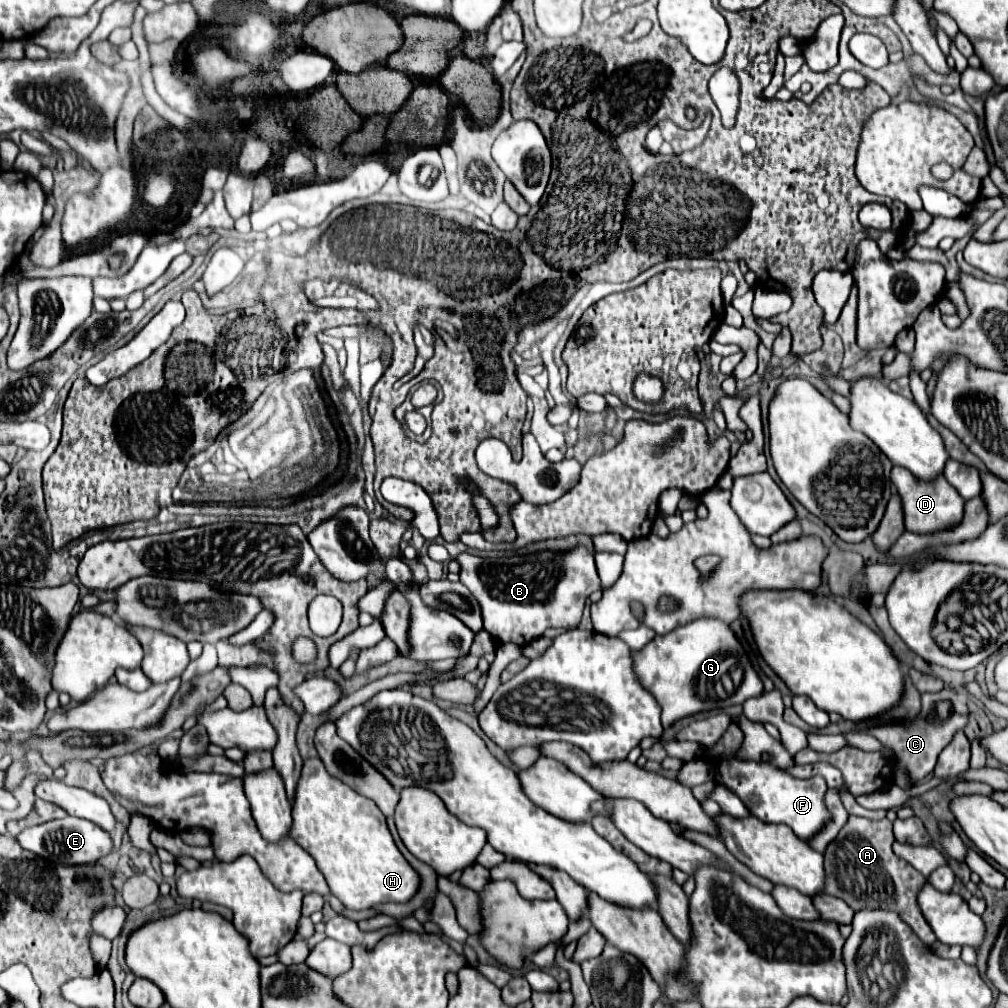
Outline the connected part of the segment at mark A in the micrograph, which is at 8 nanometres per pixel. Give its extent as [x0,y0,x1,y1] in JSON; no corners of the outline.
[824,816,936,946]

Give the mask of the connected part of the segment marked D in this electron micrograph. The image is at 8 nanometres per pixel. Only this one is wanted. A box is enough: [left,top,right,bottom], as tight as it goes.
[892,468,964,534]

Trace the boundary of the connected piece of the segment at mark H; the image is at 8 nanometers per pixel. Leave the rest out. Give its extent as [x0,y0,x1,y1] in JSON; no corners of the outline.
[290,758,420,910]

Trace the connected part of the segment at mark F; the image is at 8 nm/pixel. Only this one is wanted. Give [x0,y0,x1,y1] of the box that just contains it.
[714,758,832,840]

